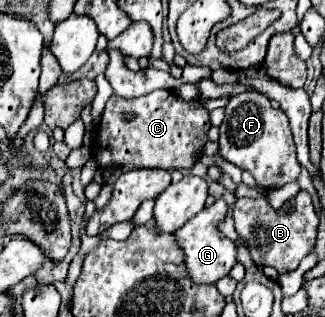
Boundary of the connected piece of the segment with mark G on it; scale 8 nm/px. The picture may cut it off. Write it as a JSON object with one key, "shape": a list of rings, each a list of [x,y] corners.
{"shape":[[[216,200],[210,208],[206,206],[198,216],[190,218],[182,228],[176,232],[178,246],[184,250],[184,262],[190,272],[190,278],[198,284],[210,284],[218,282],[222,276],[226,276],[232,266],[236,264],[236,244],[220,234],[218,224],[228,216],[228,204],[224,200]]]}

